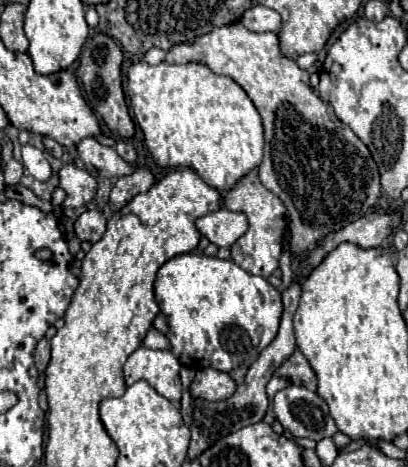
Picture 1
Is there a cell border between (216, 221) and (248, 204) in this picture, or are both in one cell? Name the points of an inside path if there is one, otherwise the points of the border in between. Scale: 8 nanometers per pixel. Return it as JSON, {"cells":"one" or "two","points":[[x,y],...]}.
{"cells":"two","points":[[222,207],[227,208],[227,210],[232,210],[233,212],[243,212],[243,214],[247,215],[249,221],[249,229],[230,248]]}

